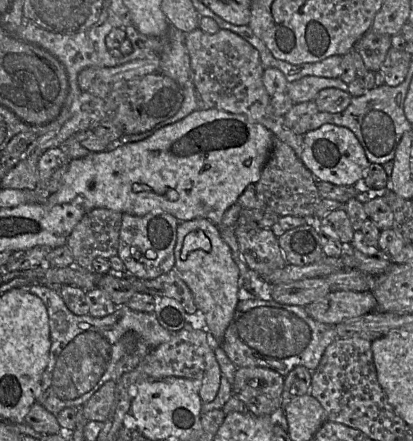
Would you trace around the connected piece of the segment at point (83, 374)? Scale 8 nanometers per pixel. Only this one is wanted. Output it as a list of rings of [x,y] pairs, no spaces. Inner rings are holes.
[[[37,284],[21,288],[38,296],[47,309],[51,347],[37,402],[54,415],[67,407],[82,408],[104,383],[118,381],[151,350],[173,337],[173,333],[159,324],[154,312],[137,312],[124,304],[116,306],[114,313],[101,318],[89,314],[75,315],[68,309],[57,288]],[[126,332],[134,332],[137,336],[134,353],[127,352],[122,344]]]

